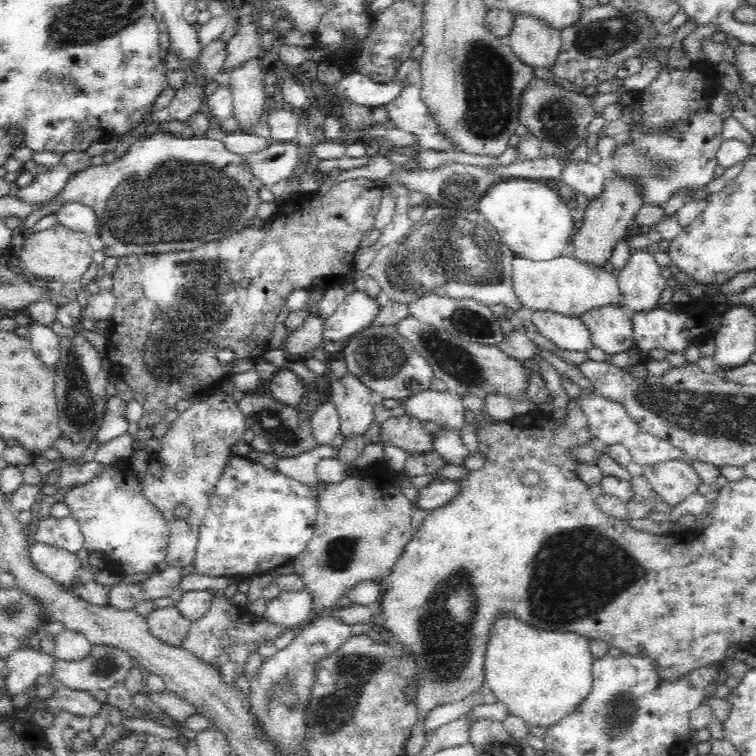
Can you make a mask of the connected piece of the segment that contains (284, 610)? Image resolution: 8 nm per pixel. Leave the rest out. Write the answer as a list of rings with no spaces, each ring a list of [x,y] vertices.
[[[305,587],[281,593],[267,601],[265,614],[268,619],[276,623],[283,623],[284,627],[297,628],[310,622],[314,614],[314,597]]]

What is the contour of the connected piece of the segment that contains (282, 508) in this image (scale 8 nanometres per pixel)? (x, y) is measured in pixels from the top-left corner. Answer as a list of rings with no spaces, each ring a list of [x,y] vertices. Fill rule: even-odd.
[[[230,454],[199,528],[195,570],[240,579],[291,564],[313,537],[318,507],[318,486],[308,486],[252,458]]]

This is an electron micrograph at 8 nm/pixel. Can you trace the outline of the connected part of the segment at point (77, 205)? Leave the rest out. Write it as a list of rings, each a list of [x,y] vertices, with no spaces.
[[[80,202],[66,203],[57,214],[59,223],[70,231],[86,233],[90,238],[101,238],[100,223],[95,211]]]

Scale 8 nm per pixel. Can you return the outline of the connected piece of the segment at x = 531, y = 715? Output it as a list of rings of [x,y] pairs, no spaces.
[[[504,618],[504,620],[496,622],[496,630],[492,630],[492,642],[490,642],[488,646],[490,646],[490,648],[488,648],[486,652],[485,664],[486,686],[496,695],[497,701],[507,706],[510,715],[516,715],[522,718],[528,728],[542,734],[544,730],[558,724],[563,718],[570,717],[574,713],[579,713],[579,710],[583,708],[584,702],[588,702],[588,696],[592,694],[592,688],[594,688],[593,670],[596,661],[591,650],[591,641],[588,641],[586,638],[570,632],[566,634],[537,632],[536,630],[531,630],[528,626],[523,626],[522,622],[516,622],[516,620],[512,620],[512,618]]]

